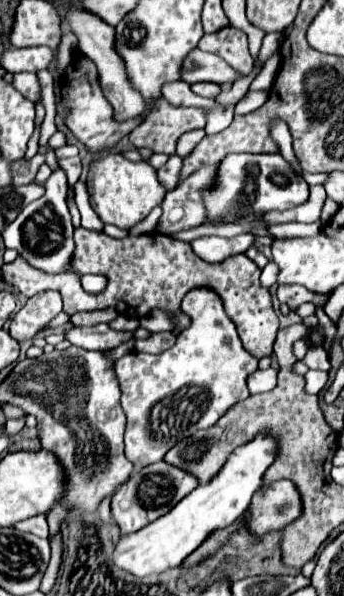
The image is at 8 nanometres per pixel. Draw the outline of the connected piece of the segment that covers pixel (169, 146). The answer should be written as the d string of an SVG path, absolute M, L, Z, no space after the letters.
M157 102L153 114L129 134L135 148L149 148L151 152L175 154L175 146L181 134L197 128L205 128L207 110L173 106L169 102Z

